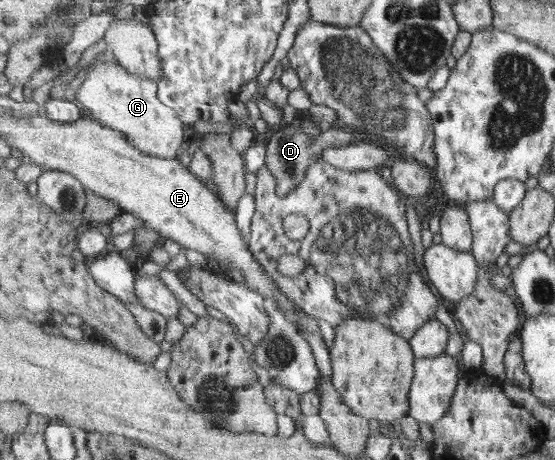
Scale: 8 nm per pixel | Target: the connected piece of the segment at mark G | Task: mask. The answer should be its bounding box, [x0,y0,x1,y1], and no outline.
[75,61,186,159]

